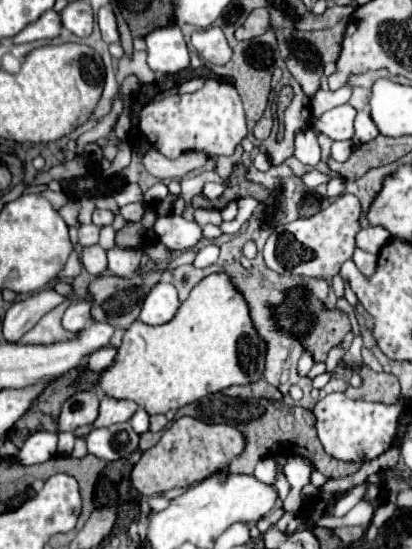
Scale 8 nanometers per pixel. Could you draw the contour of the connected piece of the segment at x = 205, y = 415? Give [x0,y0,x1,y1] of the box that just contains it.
[176,393,360,479]

